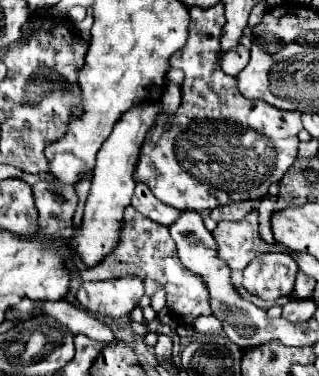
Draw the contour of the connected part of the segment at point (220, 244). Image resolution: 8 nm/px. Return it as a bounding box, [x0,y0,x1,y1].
[213,210,286,300]

